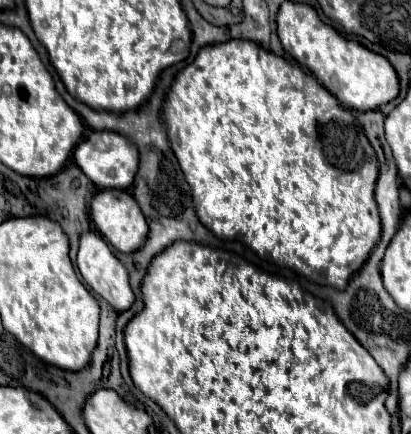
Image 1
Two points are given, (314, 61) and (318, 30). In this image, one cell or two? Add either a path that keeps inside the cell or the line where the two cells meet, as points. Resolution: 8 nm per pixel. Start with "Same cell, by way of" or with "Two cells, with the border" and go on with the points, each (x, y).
Same cell, by way of (312, 56), (314, 47)

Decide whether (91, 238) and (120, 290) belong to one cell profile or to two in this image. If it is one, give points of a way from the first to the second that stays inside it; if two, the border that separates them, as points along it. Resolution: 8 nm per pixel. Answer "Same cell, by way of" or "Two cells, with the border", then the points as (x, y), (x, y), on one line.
Same cell, by way of (108, 267), (117, 282)

